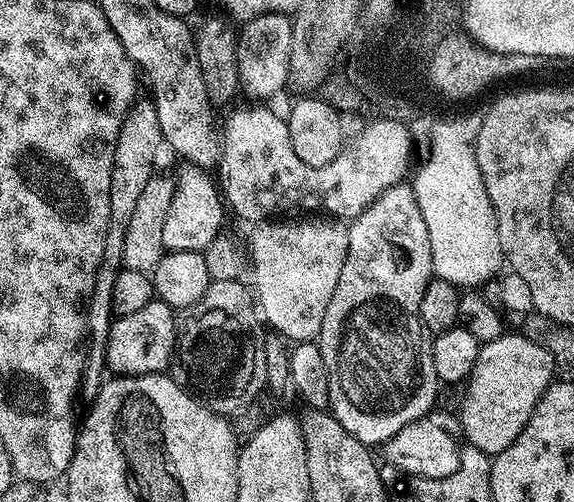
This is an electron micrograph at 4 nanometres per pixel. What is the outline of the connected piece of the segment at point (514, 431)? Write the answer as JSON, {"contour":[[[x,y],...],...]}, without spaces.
{"contour":[[[505,332],[501,337],[484,343],[475,360],[475,368],[469,373],[467,385],[464,387],[465,399],[462,400],[461,412],[459,411],[460,433],[465,434],[464,441],[490,456],[503,452],[503,448],[510,446],[519,436],[519,432],[523,432],[527,420],[531,420],[539,400],[545,394],[545,389],[554,378],[551,352],[547,352],[547,348],[539,348],[535,340],[526,338],[524,334]]]}

